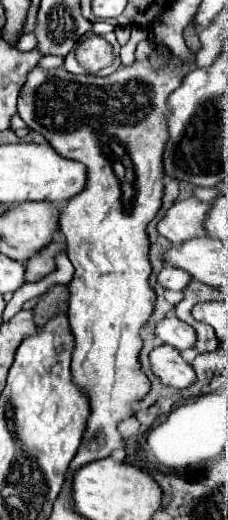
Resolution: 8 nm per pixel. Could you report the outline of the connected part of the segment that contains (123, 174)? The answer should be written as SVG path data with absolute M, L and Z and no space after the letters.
M183 61L175 73L155 73L149 71L145 63L137 63L121 67L109 77L73 75L63 67L49 71L33 69L19 95L19 117L27 123L27 127L41 133L61 157L79 161L87 167L87 183L83 191L59 207L59 229L65 235L67 255L75 267L75 277L69 283L67 309L75 335L71 371L73 379L89 393L91 401L87 431L69 467L69 477L77 467L91 463L93 459L109 457L113 449L125 447L123 437L117 431L117 423L131 417L131 403L145 397L149 391L149 381L139 371L139 331L153 311L155 297L149 285L151 265L147 259L149 239L145 235L145 227L157 215L163 197L161 151L165 145L165 103L169 93L181 85L181 79L191 65L193 61Z

